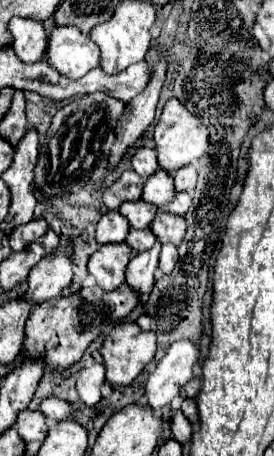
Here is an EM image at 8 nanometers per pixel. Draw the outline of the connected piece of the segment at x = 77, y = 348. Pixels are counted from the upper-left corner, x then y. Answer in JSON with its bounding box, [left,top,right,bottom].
[24,284,138,368]

